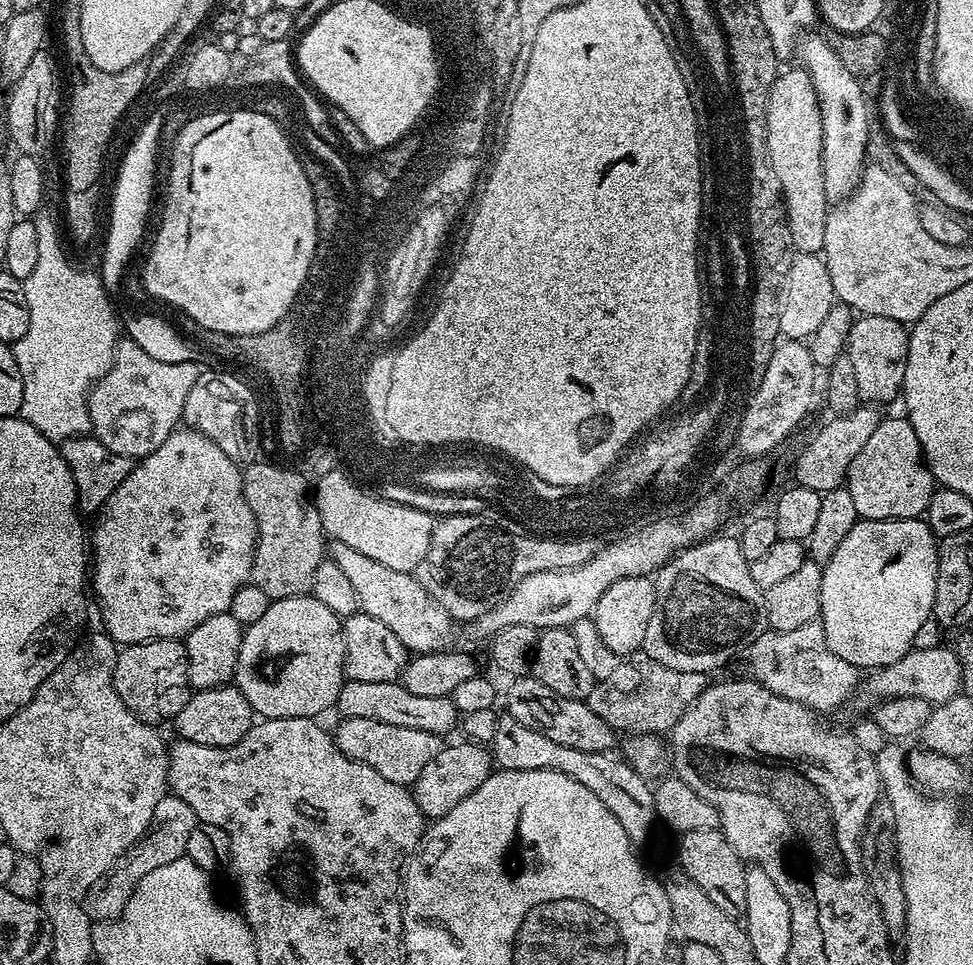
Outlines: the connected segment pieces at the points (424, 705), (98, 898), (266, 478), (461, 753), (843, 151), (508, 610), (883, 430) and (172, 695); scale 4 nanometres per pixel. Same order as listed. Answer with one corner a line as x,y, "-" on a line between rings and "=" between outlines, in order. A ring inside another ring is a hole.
345,679
335,707
340,708
339,715
344,718
370,718
386,722
390,726
410,726
414,730
426,730
441,738
447,737
447,732
458,724
458,713
451,696
426,698
419,694
410,694
410,690
406,690
400,682
391,684
=
165,794
162,802
158,802
154,809
154,818
148,831
106,875
98,878
94,886
90,886
84,899
84,909
88,917
93,922
117,920
122,910
126,910
126,902
130,902
138,882
142,882
142,878
146,878
150,870
158,870
158,866
166,866
166,862
185,859
186,841
190,839
190,830
194,830
197,822
194,810
190,810
190,806
182,802
182,798
=
253,462
243,469
244,497
256,516
256,553
252,556
251,583
257,584
269,601
306,596
314,586
314,574
326,558
326,533
307,484
292,468
=
463,742
441,747
440,753
426,765
426,770
418,774
415,784
411,785
412,797
418,802
420,813
429,821
441,820
462,798
474,794
482,782
494,771
494,757
487,747
479,743
=
805,39
798,48
799,67
808,73
820,102
822,114
822,168
824,185
829,205
843,204
860,185
860,175
868,160
868,133
870,110
860,99
859,88
853,84
844,66
839,63
839,55
825,40
=
706,496
693,506
681,520
656,520
645,526
641,532
632,532
625,540
616,540
605,546
601,552
593,551
589,559
577,568
562,568
559,572
539,572
524,578
505,600
494,610
482,614
467,625
468,632
478,639
487,641
496,632
510,626
534,626
546,628
567,628
574,622
591,617
596,604
608,587
628,576
651,577
669,560
685,548
701,540
715,536
721,531
720,523
728,516
728,504
720,496
=
903,415
881,419
878,430
870,434
866,446
858,450
858,458
850,462
846,487
850,498
854,498
854,510
862,520
914,520
923,517
930,506
930,498
934,491
932,471
924,461
924,451
920,448
918,434
914,434
914,426
=
147,640
141,644
130,644
121,647
116,653
116,665
112,675
114,686
118,690
118,698
126,702
126,706
140,720
153,726
163,725
163,720
175,721
178,710
186,706
190,695
188,682
188,655
180,640

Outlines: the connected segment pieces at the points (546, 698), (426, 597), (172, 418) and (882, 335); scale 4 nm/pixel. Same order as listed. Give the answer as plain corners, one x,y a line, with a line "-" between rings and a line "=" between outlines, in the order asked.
529,674
511,681
508,688
507,715
513,716
522,726
530,726
530,730
538,730
538,734
546,734
550,742
562,742
562,746
574,746
574,750
590,750
591,752
611,752
617,746
618,733
611,728
588,703
574,698
562,698
554,690
542,686
=
337,540
331,541
330,559
338,562
338,567
353,584
360,611
370,614
370,618
378,618
378,622
394,630
409,653
442,652
451,645
448,644
454,627
451,614
428,593
415,574
390,570
390,566
382,566
382,562
374,562
374,558
366,558
366,554
354,550
354,546
346,546
346,542
=
124,338
116,345
116,352
112,356
112,368
101,380
97,380
88,393
88,413
92,423
90,432
97,440
114,454
122,454
129,458
149,456
171,432
177,431
184,415
186,394
190,394
190,386
200,377
201,365
195,359
184,362
158,362
150,358
141,346
129,338
=
860,316
853,319
846,354
854,365
854,379
858,381
861,401
881,402
901,395
908,361
908,334
909,329
894,322
894,318

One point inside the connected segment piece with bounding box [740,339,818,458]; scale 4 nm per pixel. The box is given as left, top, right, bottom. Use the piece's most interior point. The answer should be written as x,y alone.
782,405

